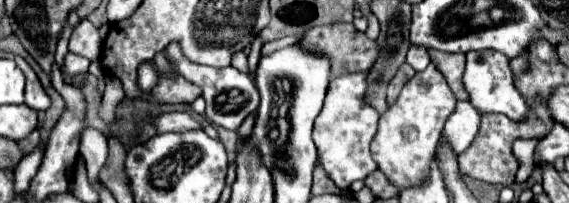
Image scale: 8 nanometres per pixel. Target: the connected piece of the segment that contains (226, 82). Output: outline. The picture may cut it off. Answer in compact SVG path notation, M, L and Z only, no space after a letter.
M170 42L166 46L166 56L170 58L170 62L178 70L178 74L182 74L188 82L196 84L202 90L202 98L206 100L206 116L212 124L222 126L226 130L238 130L240 124L244 122L244 118L258 108L258 90L248 74L244 74L232 66L226 66L226 68L200 66L184 56L178 42Z

